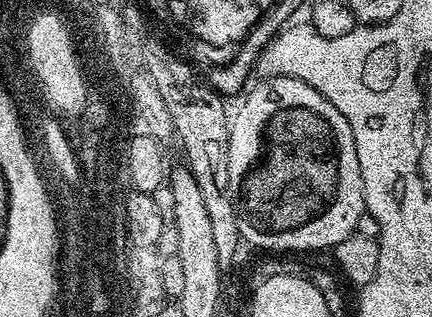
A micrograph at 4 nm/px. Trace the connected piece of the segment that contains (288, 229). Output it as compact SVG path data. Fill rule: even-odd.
M280 75L263 79L263 81L263 84L256 85L255 83L245 93L246 101L239 106L238 113L233 113L230 122L228 182L230 183L230 194L234 198L236 226L240 230L243 241L247 245L255 244L258 248L279 248L282 252L314 252L317 248L332 250L340 242L344 242L344 238L356 232L359 217L362 212L366 211L364 186L360 178L360 162L356 158L356 142L352 138L354 128L348 126L348 118L344 118L344 114L340 114L340 110L336 110L336 106L332 106L332 102L328 102L328 98L324 98L324 94L320 94L308 82L296 76Z

